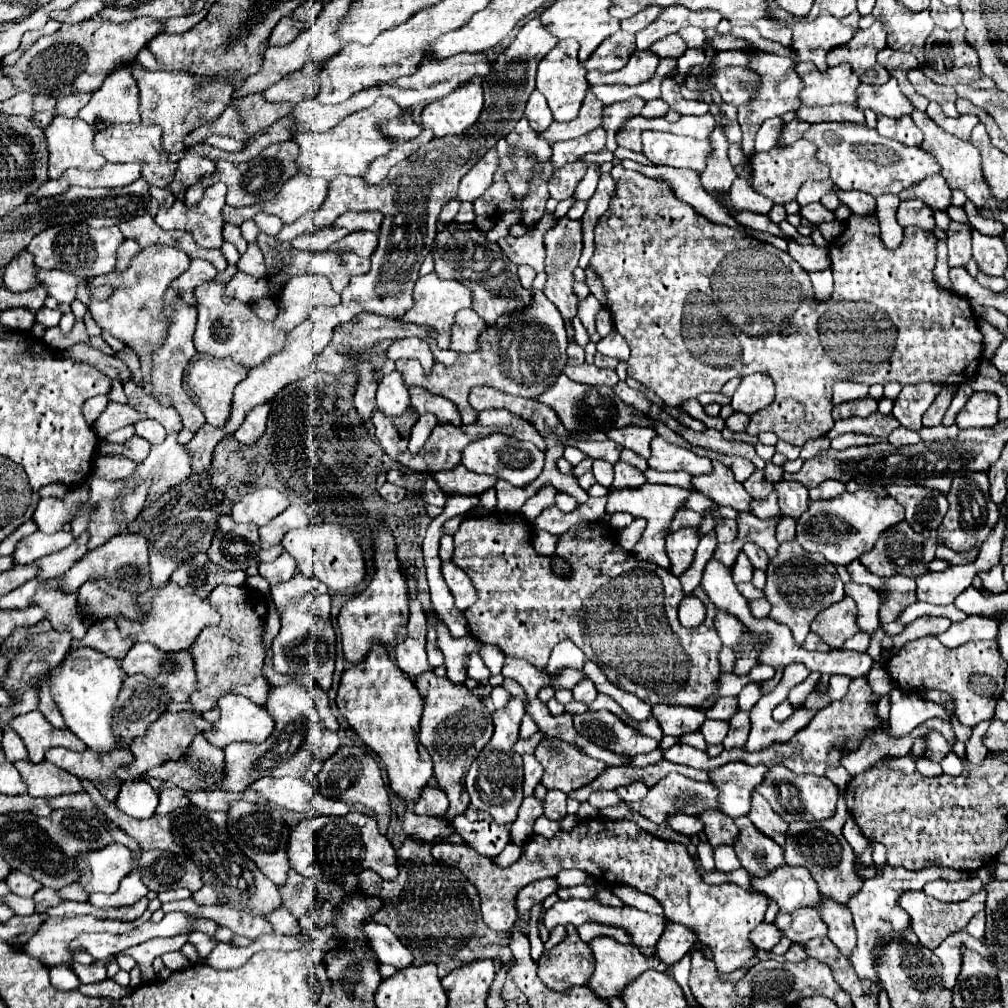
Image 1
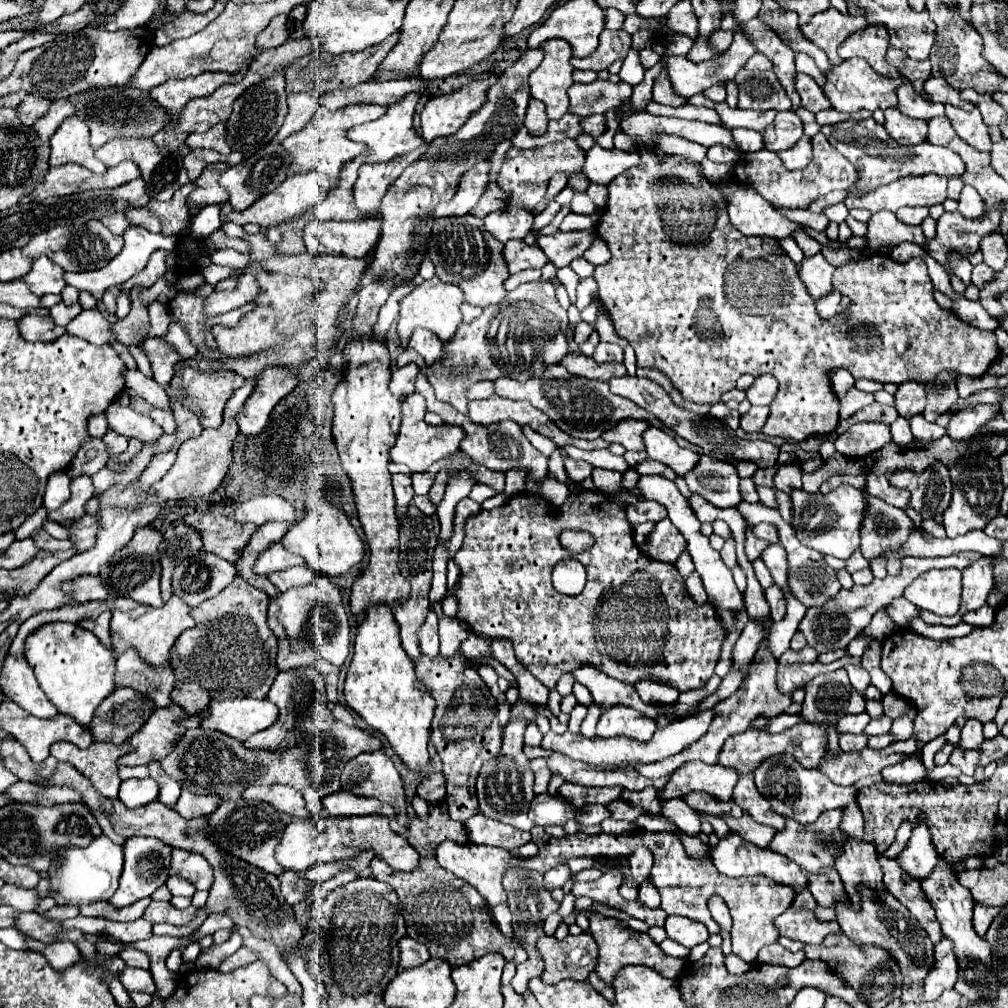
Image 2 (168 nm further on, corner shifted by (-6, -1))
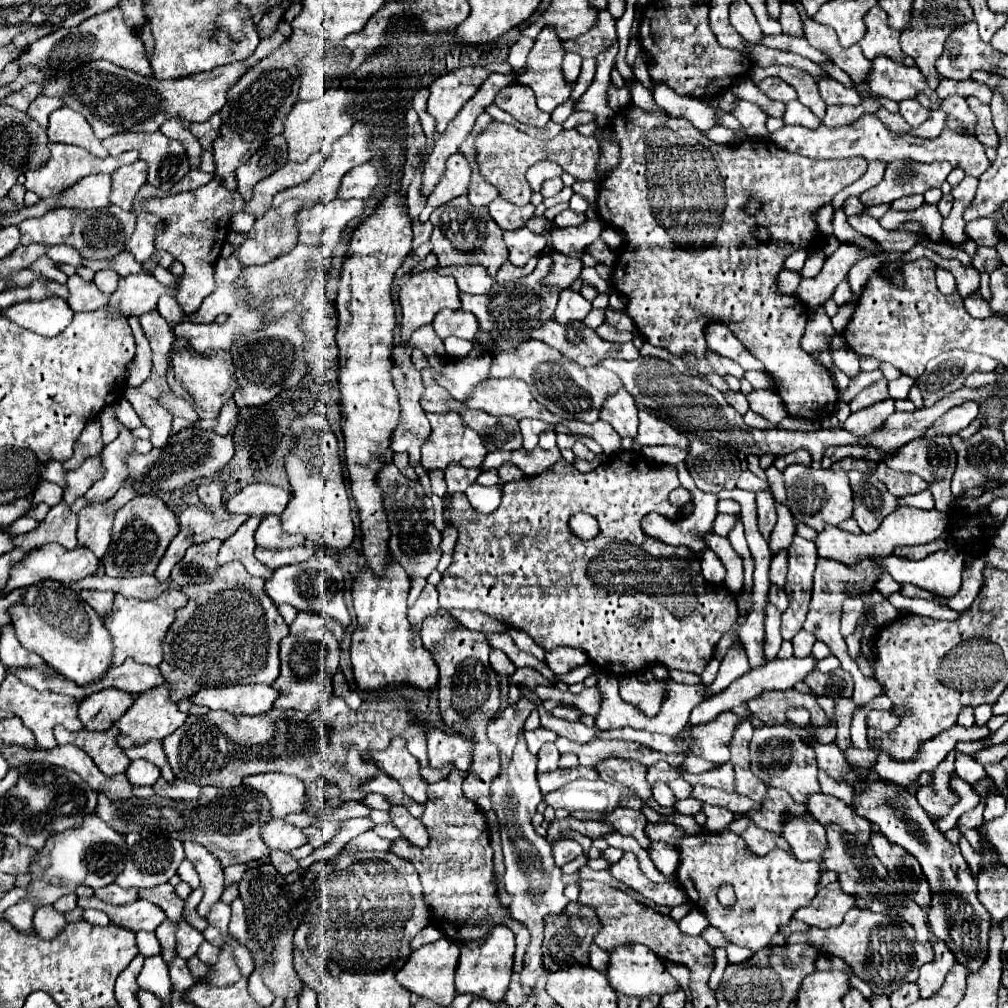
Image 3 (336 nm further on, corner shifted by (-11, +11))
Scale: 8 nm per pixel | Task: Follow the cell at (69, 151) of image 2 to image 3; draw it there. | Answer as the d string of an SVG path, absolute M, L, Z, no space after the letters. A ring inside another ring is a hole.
M60 107L50 115L48 139L54 143L80 145L96 157L108 157L108 151L102 147L100 139L94 135L84 115L80 115L70 107Z

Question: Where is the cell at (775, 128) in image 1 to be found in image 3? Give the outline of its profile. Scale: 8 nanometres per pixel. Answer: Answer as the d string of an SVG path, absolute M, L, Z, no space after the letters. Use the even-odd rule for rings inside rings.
M790 101L784 113L784 123L786 125L802 125L808 129L818 129L822 125L820 119L816 119L816 115L812 115L812 111L808 111L808 107L804 107L800 101Z

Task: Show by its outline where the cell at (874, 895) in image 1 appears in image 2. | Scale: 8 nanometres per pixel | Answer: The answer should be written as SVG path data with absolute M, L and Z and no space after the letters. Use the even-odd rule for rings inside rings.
M847 839L847 843L843 845L843 855L835 861L835 869L841 875L845 891L849 893L857 909L861 909L861 893L857 891L859 885L885 891L885 887L881 885L883 871L877 861L877 849L871 843Z

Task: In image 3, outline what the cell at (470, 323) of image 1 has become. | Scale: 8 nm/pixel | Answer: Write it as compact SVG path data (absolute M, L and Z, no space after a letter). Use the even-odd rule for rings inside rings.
M448 265L434 267L440 275L451 275L458 283L458 289L464 293L488 293L494 285L492 275L488 275L482 265Z

